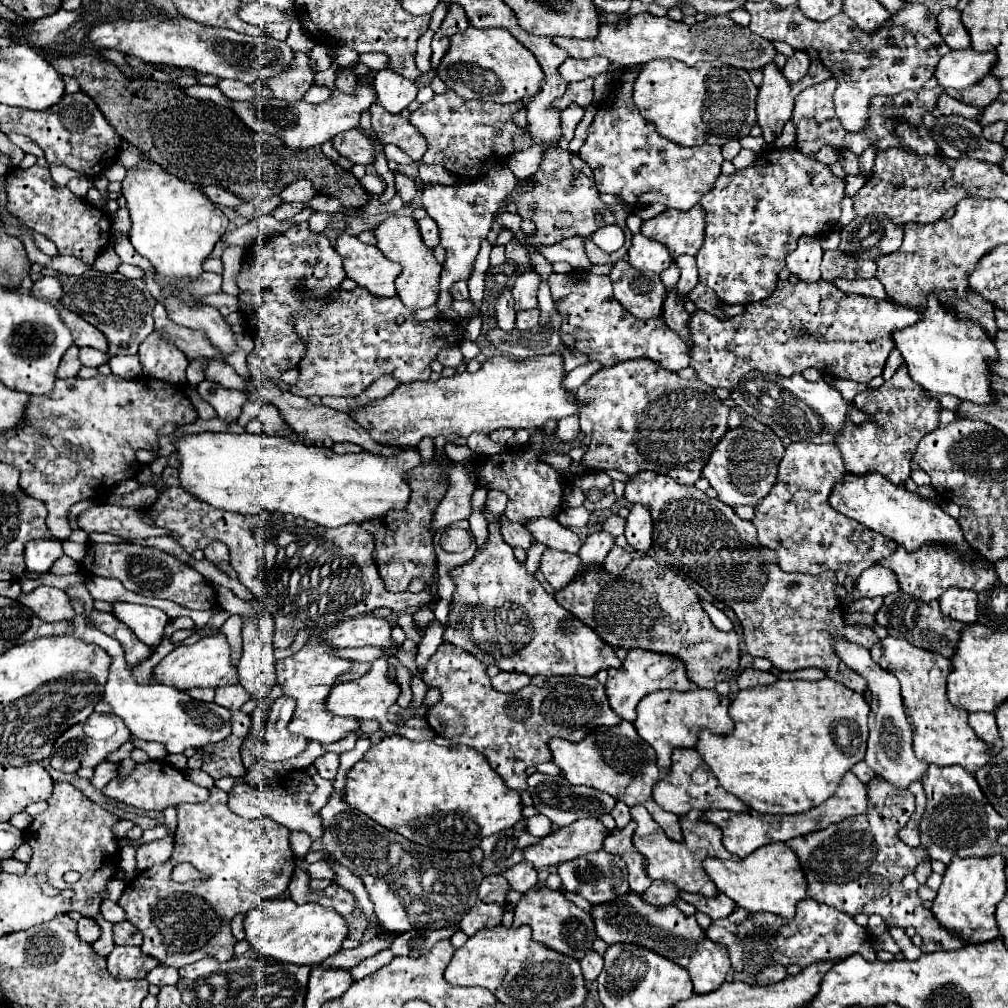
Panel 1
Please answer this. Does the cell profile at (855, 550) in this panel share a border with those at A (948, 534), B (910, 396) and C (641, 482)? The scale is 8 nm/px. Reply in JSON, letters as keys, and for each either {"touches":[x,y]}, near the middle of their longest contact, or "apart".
{"A":{"touches":[853,518]},"B":{"touches":[841,456]},"C":{"touches":[776,559]}}

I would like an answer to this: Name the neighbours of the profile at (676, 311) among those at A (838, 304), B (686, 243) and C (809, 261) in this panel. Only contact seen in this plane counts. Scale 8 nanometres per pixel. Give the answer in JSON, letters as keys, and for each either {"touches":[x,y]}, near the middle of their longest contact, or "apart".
{"A":{"touches":[689,329]},"B":"apart","C":"apart"}

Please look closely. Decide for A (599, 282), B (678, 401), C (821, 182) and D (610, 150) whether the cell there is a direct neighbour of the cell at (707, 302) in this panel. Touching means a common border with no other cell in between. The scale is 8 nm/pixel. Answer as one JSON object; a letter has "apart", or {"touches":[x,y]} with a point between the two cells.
{"A":"apart","B":"apart","C":{"touches":[710,289]},"D":"apart"}

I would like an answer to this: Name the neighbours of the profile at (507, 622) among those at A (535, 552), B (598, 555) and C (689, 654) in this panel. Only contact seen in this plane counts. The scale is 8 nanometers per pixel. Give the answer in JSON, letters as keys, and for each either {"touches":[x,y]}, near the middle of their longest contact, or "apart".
{"A":{"touches":[527,569]},"B":"apart","C":{"touches":[583,623]}}

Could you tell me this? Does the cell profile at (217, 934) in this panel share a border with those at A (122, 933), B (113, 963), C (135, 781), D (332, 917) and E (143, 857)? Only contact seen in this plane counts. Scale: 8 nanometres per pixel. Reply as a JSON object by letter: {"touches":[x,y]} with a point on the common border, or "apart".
{"A":{"touches":[136,928]},"B":{"touches":[149,955]},"C":{"touches":[195,802]},"D":{"touches":[260,901]},"E":{"touches":[161,862]}}

